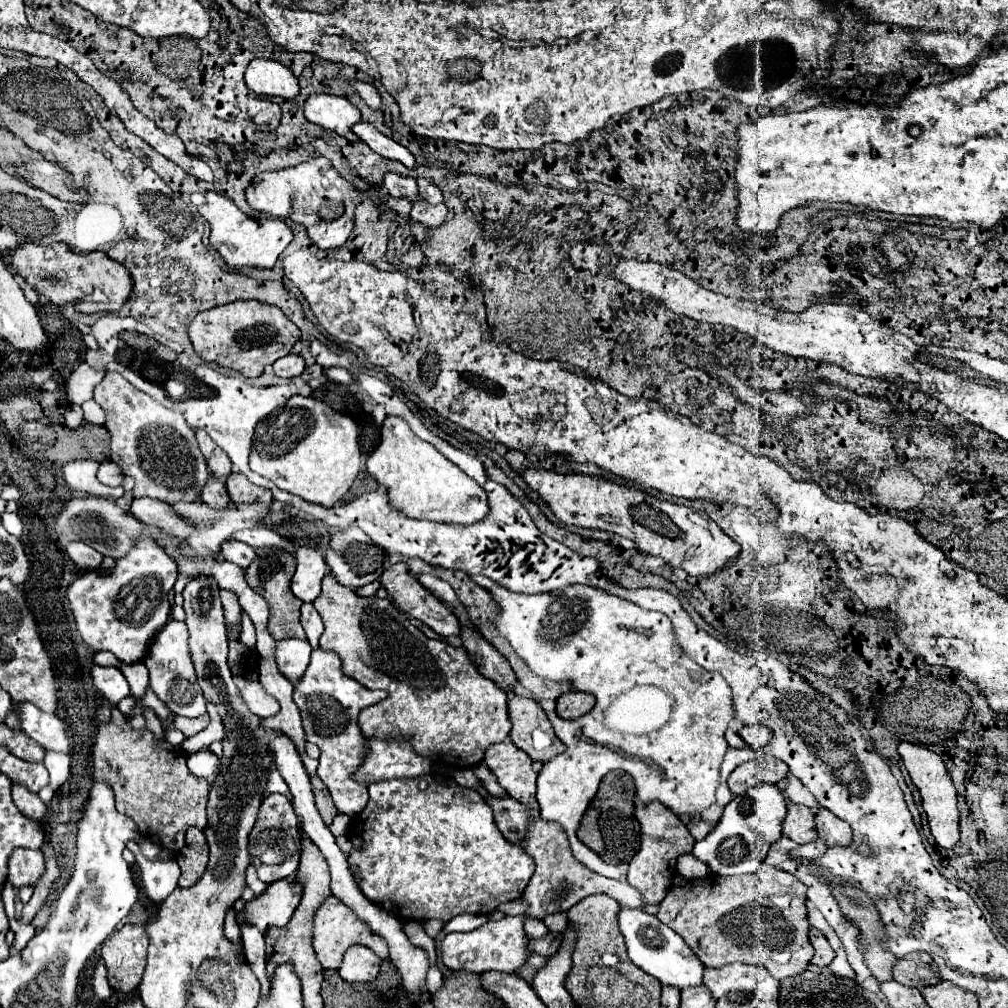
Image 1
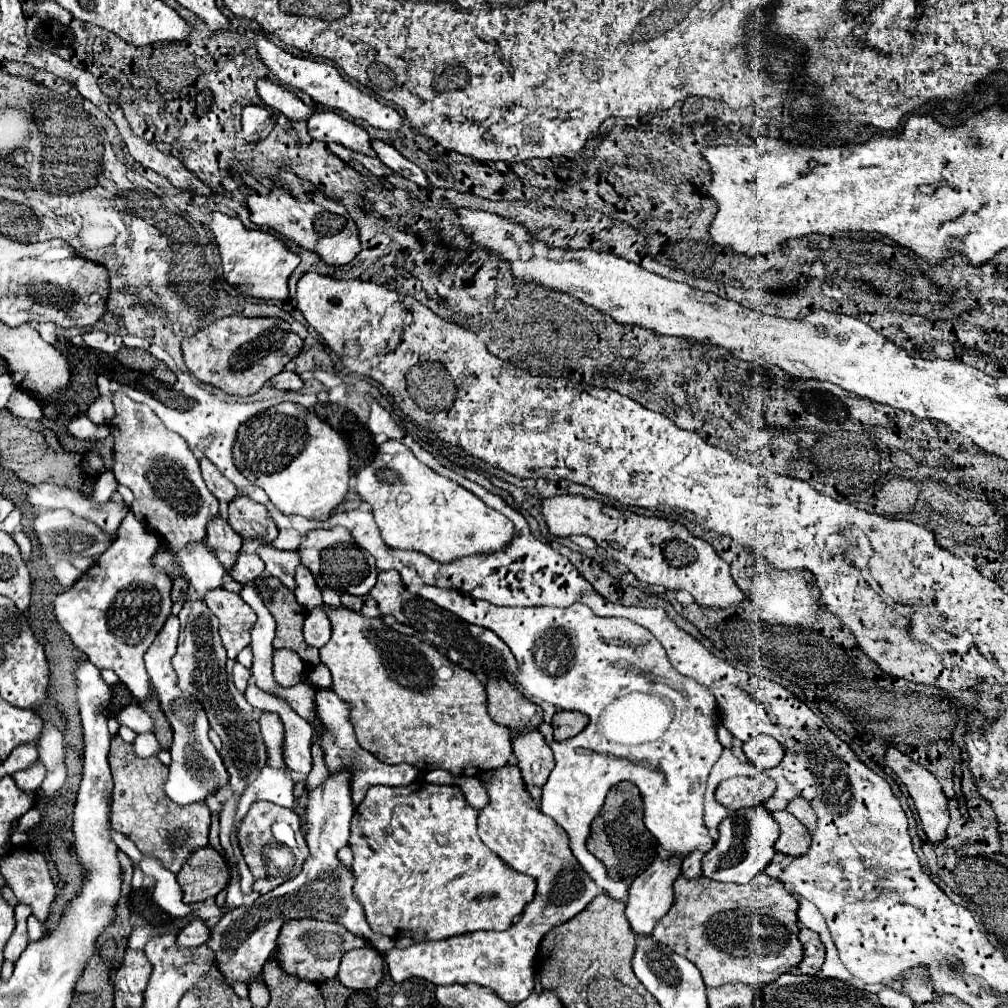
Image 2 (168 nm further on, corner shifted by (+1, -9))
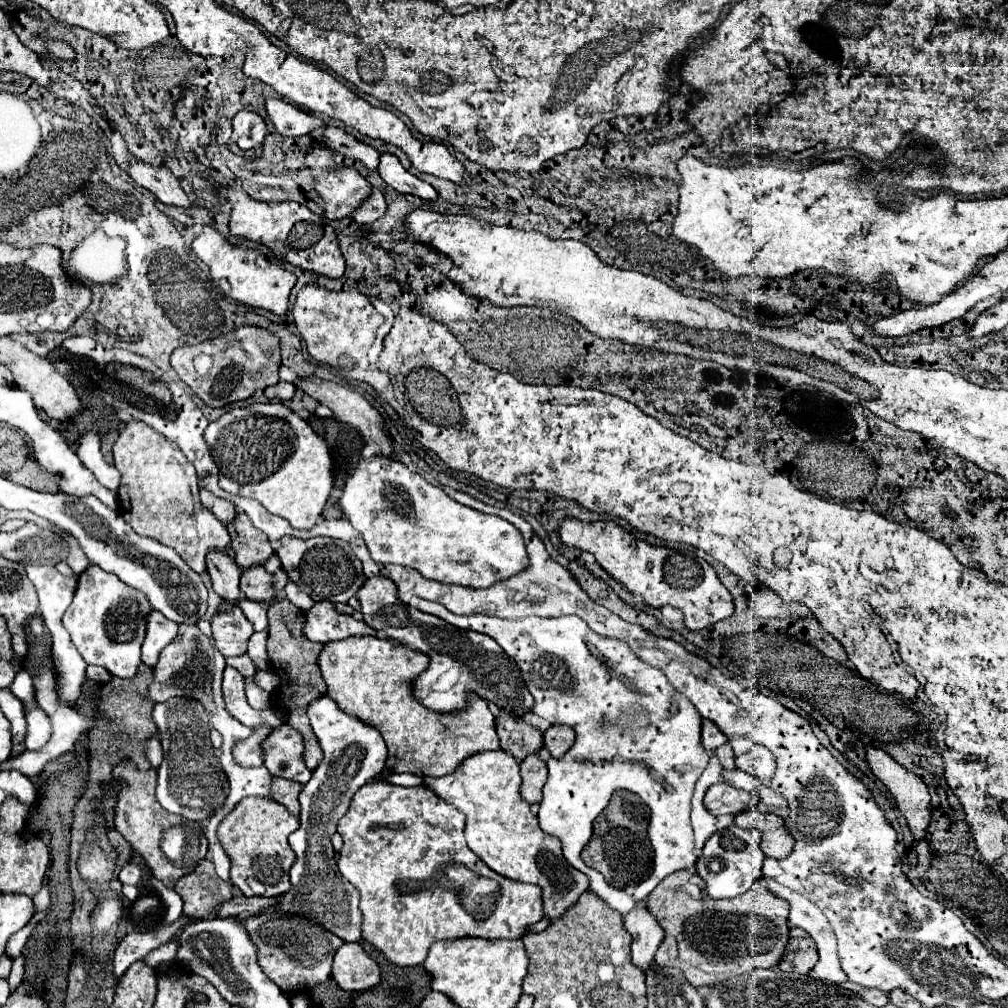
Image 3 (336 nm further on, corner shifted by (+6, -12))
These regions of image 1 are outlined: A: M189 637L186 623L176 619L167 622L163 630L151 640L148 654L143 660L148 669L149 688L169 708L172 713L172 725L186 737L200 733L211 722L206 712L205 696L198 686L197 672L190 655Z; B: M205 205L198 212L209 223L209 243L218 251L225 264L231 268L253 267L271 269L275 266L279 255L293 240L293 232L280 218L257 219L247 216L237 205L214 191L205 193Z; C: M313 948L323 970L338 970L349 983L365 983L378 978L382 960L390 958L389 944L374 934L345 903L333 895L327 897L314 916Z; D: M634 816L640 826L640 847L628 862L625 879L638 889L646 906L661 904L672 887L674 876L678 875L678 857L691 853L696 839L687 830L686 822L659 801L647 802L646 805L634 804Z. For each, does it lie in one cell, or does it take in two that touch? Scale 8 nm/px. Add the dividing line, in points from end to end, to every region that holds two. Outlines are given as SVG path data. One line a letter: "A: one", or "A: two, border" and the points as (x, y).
A: two, border (205, 711), (198, 717), (187, 715), (172, 716)
B: one
C: two, border (381, 960), (368, 946), (353, 944), (343, 954), (338, 970)
D: one

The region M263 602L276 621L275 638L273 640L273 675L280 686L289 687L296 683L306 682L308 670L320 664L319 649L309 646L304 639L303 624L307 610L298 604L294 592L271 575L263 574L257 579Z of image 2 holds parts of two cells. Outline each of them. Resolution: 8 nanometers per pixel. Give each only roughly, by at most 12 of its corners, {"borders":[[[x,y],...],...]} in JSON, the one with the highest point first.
{"borders":[[[271,575],[257,581],[276,621],[273,648],[293,650],[320,664],[319,649],[304,639],[307,610]],[[275,649],[273,675],[280,686],[306,682],[308,670],[296,652]]]}

